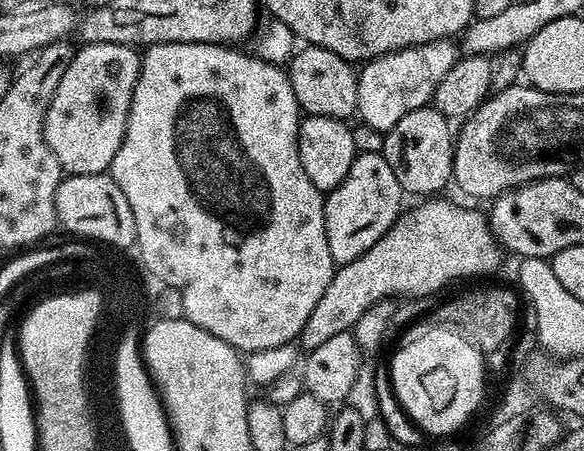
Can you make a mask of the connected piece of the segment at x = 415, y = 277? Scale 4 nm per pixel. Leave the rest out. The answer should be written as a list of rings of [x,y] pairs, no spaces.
[[[436,196],[431,200],[424,200],[421,206],[413,210],[405,209],[396,223],[388,229],[358,260],[343,263],[332,275],[326,292],[322,292],[322,300],[318,300],[314,312],[310,312],[310,320],[302,328],[298,339],[299,345],[305,351],[318,348],[325,340],[331,340],[339,334],[347,334],[355,326],[356,321],[374,304],[397,300],[396,298],[424,298],[427,294],[436,294],[443,286],[456,282],[459,278],[476,278],[479,274],[492,274],[500,266],[502,247],[492,234],[489,219],[484,218],[476,210],[468,206],[459,206],[456,202],[447,202],[444,196]]]

